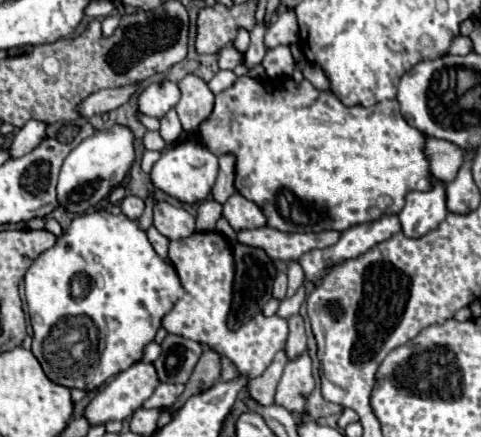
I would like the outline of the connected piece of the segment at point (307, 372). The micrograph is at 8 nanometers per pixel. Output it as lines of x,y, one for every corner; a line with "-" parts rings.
304,349
300,355
288,361
284,375
278,383
276,403
286,407
294,415
300,415
302,411
294,411
294,407
302,407
302,399
294,399
294,395
310,395
312,389
314,389
312,359
308,355
308,349

